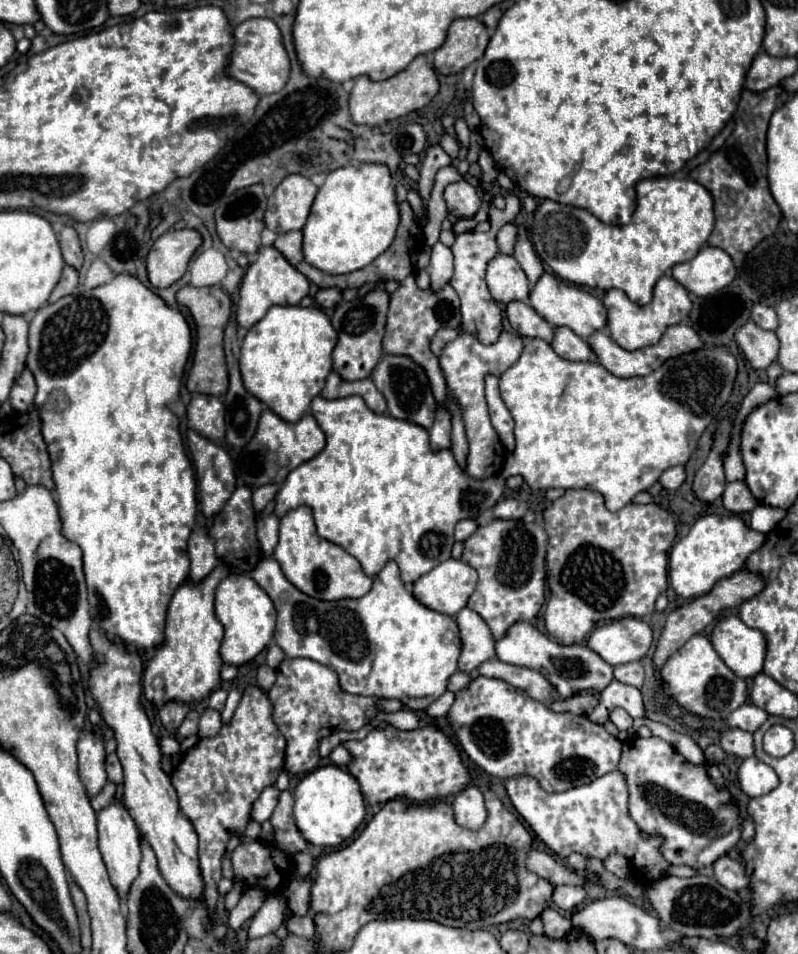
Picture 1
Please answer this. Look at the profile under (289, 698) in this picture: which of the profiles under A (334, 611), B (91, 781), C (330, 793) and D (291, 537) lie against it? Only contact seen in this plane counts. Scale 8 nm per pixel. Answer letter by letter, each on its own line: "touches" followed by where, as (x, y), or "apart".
A: touches (335, 673)
B: apart
C: touches (313, 769)
D: apart

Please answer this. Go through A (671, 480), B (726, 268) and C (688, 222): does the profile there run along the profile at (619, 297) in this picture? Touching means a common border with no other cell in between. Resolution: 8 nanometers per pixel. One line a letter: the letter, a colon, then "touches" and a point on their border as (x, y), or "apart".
A: apart
B: touches (680, 283)
C: touches (630, 299)

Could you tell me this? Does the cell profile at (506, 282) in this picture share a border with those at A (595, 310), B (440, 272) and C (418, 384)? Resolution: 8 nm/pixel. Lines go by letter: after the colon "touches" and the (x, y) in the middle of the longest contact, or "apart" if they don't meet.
A: touches (529, 293)
B: apart
C: apart

